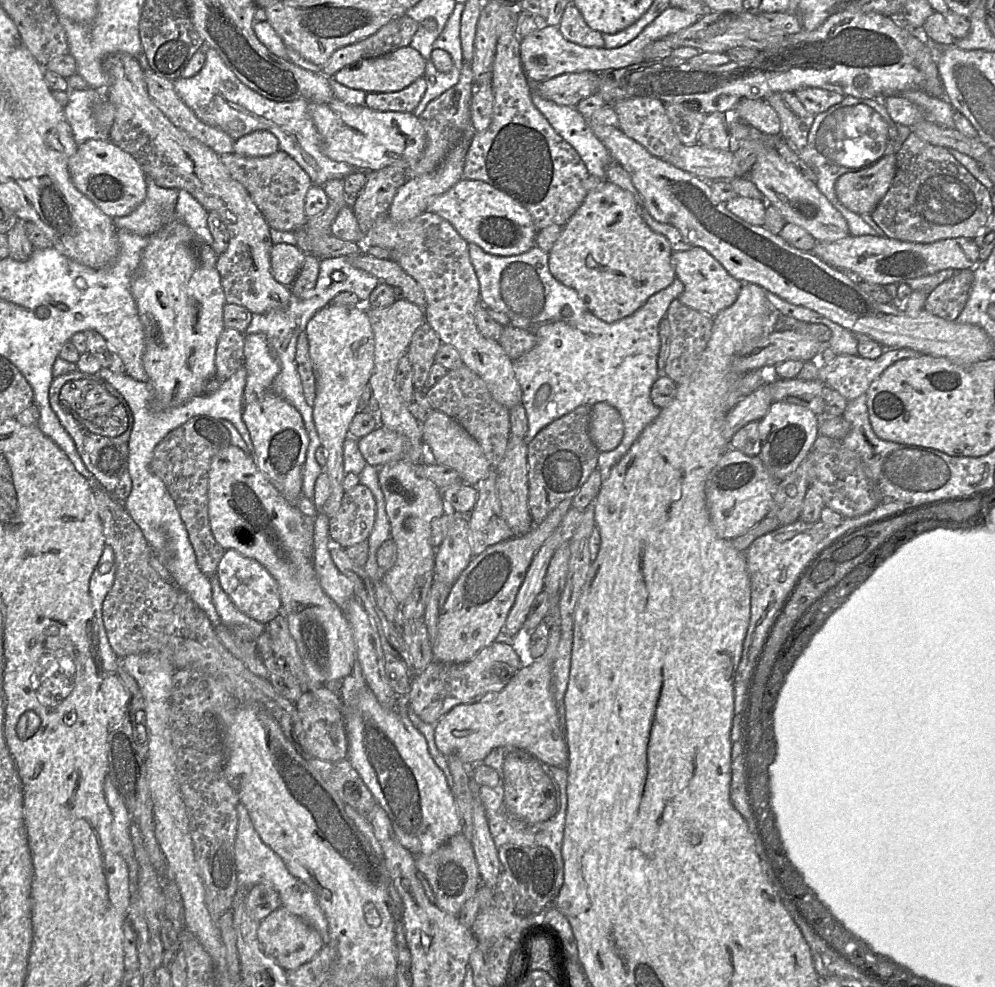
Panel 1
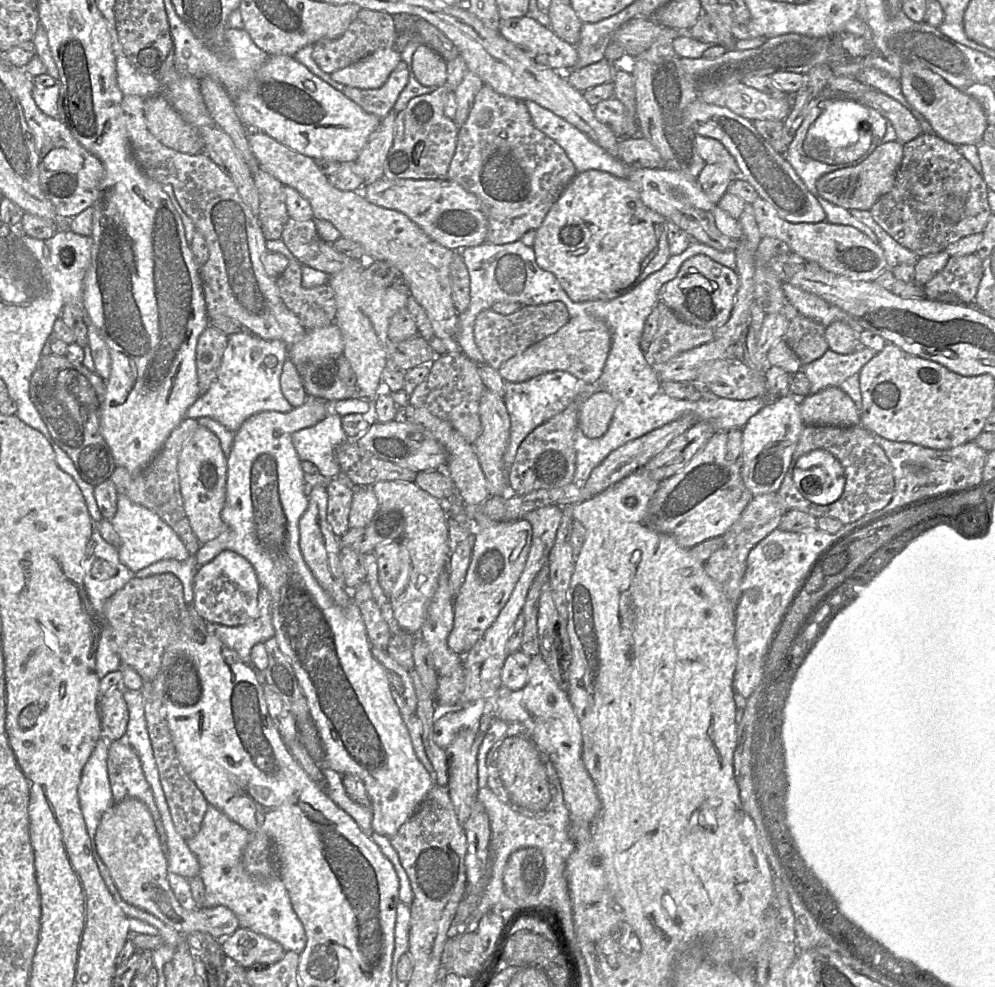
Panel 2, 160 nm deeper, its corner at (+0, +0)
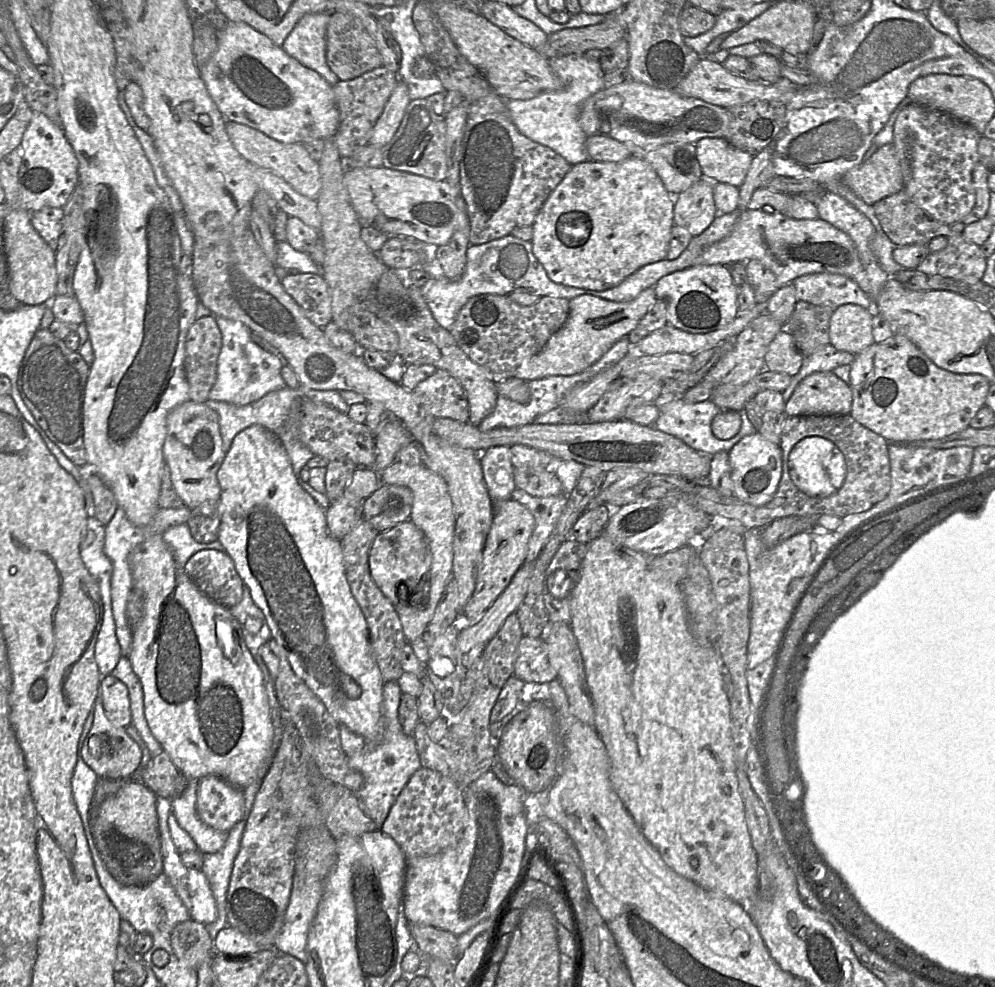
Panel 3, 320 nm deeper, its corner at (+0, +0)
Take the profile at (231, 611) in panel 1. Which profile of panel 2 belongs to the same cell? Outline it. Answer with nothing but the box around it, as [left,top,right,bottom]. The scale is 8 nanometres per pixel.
[211,587,275,664]

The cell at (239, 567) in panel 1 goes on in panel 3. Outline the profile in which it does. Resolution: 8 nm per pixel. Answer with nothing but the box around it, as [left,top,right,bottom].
[184,551,244,608]

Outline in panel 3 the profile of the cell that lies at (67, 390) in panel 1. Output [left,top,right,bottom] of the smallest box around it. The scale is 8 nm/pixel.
[17,328,89,468]

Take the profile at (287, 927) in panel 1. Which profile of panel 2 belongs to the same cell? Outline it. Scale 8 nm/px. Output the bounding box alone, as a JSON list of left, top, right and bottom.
[220,927,286,969]

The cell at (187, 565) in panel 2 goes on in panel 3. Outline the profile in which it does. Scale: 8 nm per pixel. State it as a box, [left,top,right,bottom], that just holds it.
[162,524,224,568]

